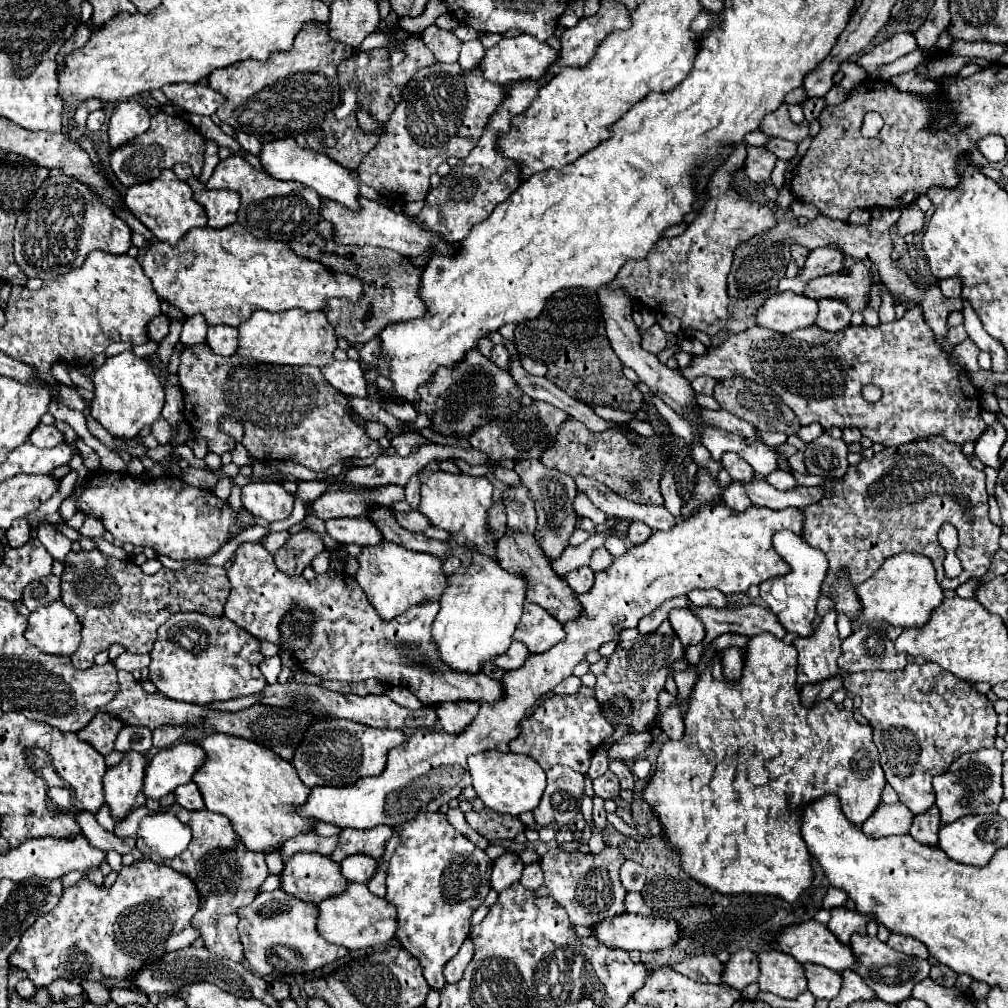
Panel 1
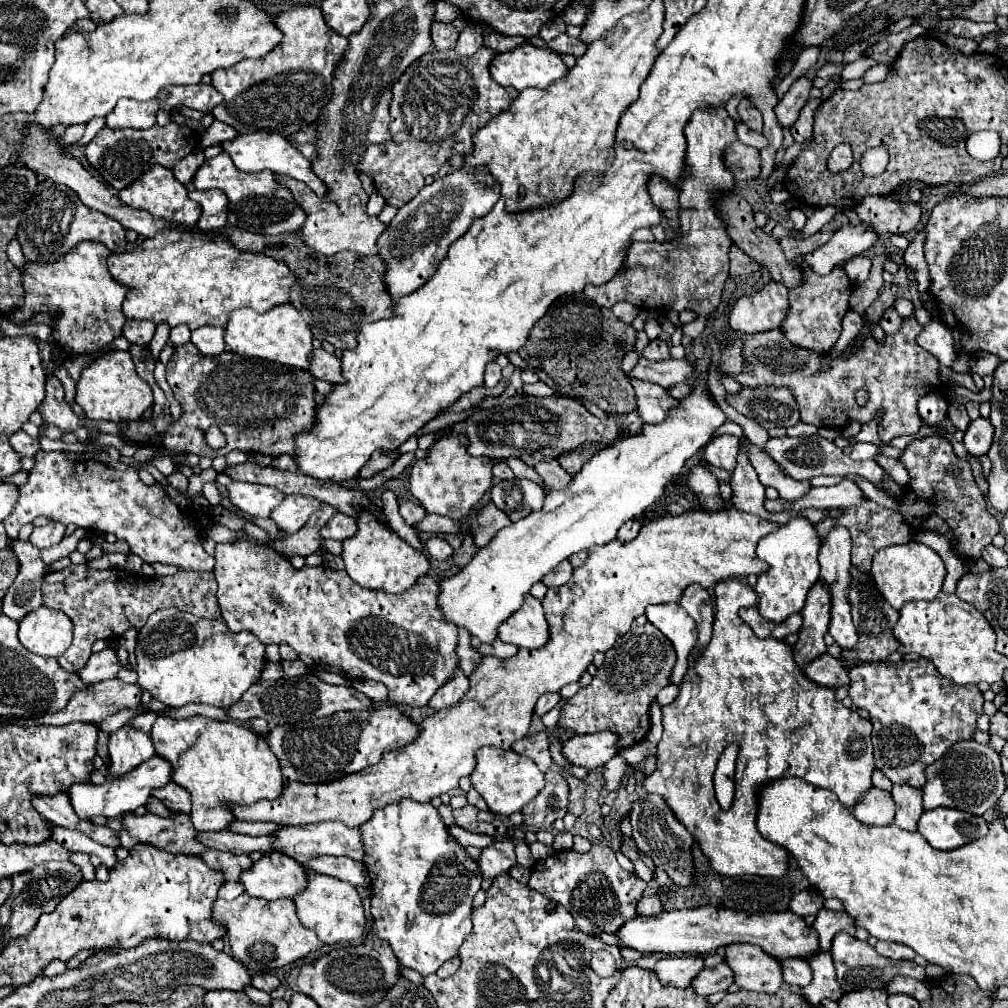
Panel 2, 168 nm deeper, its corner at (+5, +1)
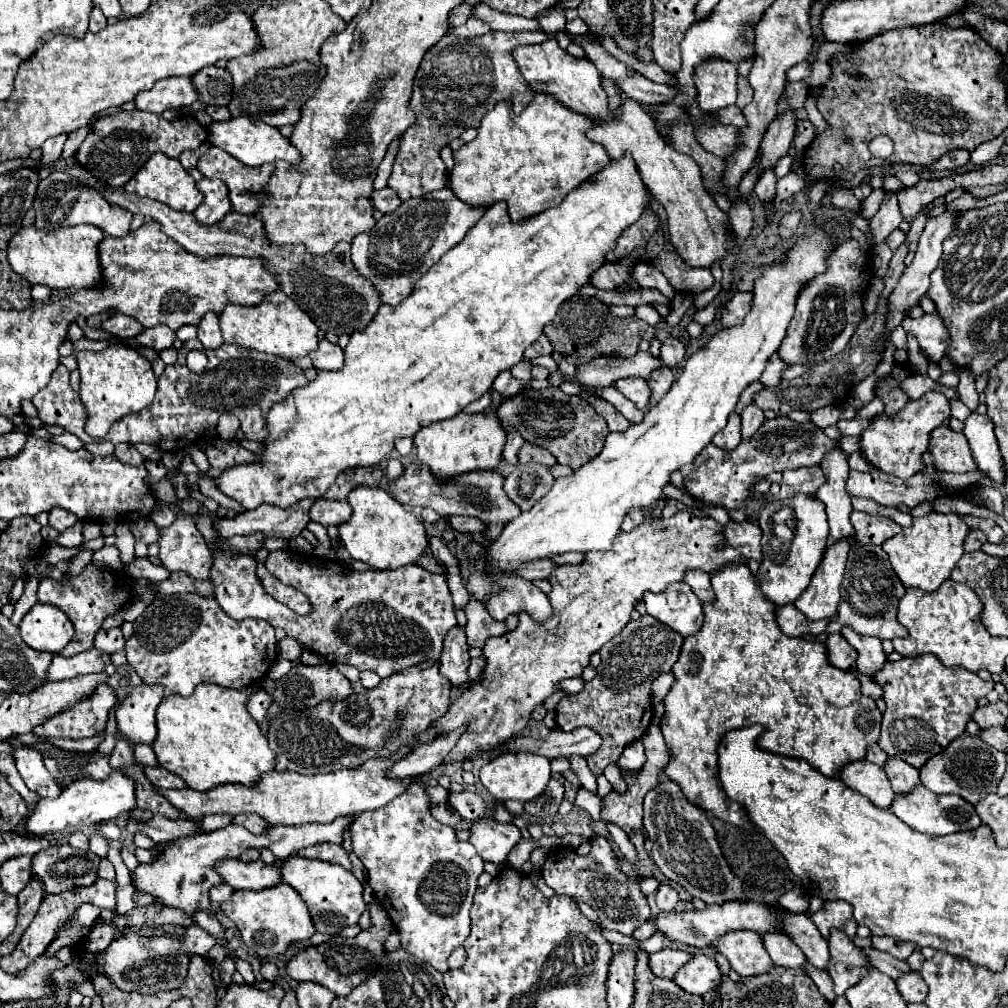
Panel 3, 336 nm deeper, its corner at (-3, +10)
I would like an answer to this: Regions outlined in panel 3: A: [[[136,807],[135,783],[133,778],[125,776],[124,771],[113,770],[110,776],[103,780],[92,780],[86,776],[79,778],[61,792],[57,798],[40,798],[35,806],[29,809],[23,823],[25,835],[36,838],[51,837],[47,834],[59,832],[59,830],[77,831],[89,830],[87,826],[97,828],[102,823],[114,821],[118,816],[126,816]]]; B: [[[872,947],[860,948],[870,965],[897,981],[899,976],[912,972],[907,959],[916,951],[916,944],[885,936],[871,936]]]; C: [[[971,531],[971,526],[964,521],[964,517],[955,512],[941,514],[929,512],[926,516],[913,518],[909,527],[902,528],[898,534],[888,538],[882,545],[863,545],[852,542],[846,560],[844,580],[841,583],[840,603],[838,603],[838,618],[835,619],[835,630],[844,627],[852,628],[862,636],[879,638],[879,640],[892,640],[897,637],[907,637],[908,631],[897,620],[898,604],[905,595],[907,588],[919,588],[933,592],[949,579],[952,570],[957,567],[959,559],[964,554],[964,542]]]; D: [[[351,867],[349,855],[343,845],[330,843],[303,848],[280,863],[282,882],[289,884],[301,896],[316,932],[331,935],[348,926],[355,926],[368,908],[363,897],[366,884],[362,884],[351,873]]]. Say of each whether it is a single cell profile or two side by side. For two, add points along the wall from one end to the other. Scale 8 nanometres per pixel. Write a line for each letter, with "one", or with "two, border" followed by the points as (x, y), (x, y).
A: one
B: two, border (871, 947), (887, 951), (891, 955), (905, 961)
C: two, border (882, 545), (882, 549), (894, 573), (906, 588)
D: two, border (296, 855), (337, 863), (350, 871)

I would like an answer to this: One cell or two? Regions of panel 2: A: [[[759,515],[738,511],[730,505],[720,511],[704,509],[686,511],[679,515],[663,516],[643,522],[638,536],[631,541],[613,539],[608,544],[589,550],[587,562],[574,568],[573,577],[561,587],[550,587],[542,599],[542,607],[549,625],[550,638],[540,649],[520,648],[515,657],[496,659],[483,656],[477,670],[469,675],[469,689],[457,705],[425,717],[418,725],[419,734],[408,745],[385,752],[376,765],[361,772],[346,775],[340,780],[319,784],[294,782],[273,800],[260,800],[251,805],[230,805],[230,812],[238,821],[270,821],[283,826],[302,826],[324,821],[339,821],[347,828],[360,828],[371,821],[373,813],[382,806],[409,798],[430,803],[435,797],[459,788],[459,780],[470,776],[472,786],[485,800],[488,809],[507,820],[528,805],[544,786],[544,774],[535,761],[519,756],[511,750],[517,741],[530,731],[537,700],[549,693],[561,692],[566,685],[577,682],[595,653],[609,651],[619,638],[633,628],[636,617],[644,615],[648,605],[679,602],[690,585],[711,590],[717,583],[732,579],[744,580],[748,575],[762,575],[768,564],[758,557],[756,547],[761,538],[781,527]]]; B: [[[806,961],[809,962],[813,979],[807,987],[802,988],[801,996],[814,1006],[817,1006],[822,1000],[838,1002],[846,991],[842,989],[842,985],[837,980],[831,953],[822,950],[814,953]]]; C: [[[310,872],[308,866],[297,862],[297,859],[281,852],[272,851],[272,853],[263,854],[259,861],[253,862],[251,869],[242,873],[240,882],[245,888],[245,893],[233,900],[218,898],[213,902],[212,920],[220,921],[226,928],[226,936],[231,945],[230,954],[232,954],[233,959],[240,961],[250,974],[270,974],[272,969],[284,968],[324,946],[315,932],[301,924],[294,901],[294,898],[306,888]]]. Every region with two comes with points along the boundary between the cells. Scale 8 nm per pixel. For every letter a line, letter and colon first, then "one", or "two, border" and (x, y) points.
A: two, border (510, 750), (494, 745), (481, 746), (475, 752), (474, 768), (470, 776)
B: one
C: two, border (245, 893), (270, 900), (283, 897), (293, 899)

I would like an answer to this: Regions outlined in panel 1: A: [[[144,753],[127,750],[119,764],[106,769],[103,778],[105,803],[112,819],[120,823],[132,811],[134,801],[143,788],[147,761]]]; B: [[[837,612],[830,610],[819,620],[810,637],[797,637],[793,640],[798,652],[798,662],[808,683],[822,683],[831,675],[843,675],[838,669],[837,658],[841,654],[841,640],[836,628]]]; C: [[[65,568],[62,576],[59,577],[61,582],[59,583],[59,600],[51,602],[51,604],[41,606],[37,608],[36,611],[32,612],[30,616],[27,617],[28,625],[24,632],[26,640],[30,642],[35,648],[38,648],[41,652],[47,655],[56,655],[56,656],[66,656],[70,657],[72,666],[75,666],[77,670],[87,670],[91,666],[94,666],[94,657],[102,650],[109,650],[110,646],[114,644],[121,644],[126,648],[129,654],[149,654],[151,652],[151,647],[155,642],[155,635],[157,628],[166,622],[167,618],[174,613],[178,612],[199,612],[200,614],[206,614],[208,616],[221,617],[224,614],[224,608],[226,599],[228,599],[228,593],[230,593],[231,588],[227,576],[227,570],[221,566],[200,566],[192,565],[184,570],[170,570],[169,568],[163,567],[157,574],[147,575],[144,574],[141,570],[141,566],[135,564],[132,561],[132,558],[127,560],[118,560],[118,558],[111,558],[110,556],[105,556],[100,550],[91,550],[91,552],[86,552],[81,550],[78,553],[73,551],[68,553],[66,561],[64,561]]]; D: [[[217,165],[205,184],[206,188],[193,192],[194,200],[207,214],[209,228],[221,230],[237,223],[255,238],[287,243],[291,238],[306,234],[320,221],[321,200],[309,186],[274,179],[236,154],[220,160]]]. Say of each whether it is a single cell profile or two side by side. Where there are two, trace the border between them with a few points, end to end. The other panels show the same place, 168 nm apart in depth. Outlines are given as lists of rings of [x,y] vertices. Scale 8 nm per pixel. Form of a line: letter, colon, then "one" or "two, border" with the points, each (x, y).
A: one
B: one
C: two, border (59, 598), (75, 615), (80, 625), (79, 644), (68, 656)
D: two, border (206, 188), (227, 188), (237, 193), (240, 200), (236, 212), (237, 222)

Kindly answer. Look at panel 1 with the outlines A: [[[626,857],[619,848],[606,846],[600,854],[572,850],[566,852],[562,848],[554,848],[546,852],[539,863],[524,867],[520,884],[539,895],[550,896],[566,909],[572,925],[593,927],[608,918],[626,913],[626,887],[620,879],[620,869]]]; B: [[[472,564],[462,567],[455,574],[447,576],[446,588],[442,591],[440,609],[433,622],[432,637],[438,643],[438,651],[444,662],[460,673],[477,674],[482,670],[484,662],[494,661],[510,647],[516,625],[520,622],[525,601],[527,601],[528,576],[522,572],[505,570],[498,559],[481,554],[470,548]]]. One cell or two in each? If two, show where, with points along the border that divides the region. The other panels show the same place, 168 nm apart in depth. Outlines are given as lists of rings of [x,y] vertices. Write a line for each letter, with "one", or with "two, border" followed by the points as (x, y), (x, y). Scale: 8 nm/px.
A: two, border (539, 862), (543, 877), (537, 891)
B: one

